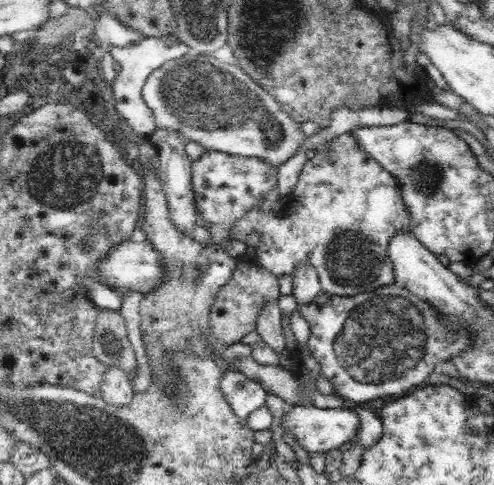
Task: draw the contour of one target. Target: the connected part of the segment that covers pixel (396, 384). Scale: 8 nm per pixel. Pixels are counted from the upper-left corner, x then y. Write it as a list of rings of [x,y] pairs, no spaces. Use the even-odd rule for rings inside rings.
[[[395,285],[354,296],[340,296],[323,291],[307,303],[297,306],[300,316],[310,327],[309,350],[318,359],[321,373],[328,378],[334,393],[356,403],[370,403],[372,399],[387,395],[406,394],[415,386],[422,386],[424,379],[454,351],[462,348],[462,337],[451,341],[442,331],[431,308],[411,297],[406,290]]]

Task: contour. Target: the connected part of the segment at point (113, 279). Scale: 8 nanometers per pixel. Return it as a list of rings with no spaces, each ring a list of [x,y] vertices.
[[[125,238],[111,246],[95,262],[96,278],[102,285],[112,289],[120,298],[124,300],[132,292],[145,293],[150,290],[159,278],[159,266],[157,263],[158,254],[146,241],[134,242]]]

